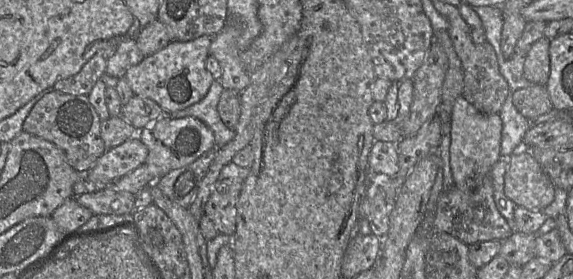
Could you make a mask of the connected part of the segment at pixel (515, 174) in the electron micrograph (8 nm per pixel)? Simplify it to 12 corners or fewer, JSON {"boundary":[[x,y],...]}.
{"boundary":[[530,150],[508,158],[504,191],[543,210],[556,187]]}

